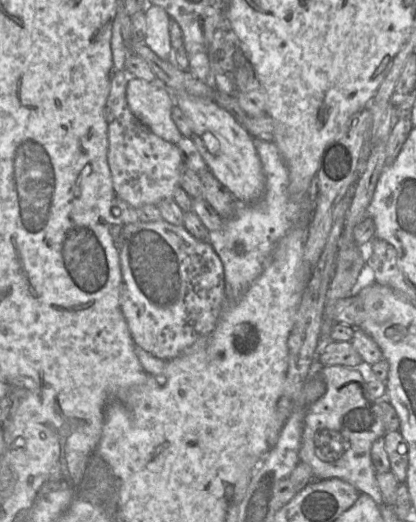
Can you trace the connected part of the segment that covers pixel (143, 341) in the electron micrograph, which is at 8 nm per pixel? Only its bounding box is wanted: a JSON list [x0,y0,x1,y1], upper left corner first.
[119,220,226,361]

